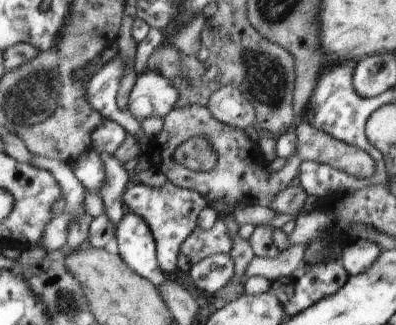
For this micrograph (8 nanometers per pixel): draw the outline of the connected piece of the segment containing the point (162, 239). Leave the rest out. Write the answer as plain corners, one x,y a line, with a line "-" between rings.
168,181
158,188
136,183
133,188
121,194
121,203
127,212
138,214
150,227
155,239
155,255
158,258
159,269
167,277
173,278
178,272
176,266
178,249
182,241
194,230
198,213
208,203
194,191
184,190

